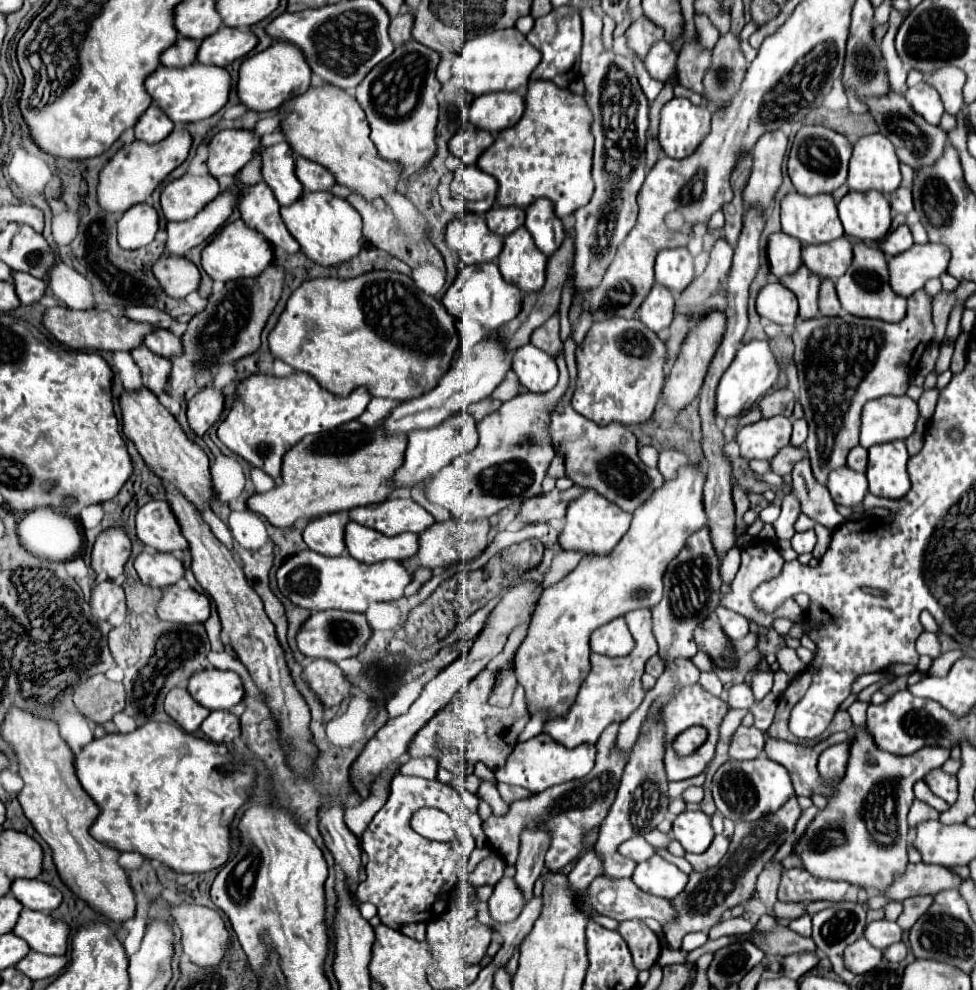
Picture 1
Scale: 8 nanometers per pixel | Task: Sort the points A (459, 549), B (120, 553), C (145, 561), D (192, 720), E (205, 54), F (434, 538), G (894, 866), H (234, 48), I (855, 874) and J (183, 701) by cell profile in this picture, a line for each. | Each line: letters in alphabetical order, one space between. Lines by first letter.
A F
B
C
D J
E H
G I

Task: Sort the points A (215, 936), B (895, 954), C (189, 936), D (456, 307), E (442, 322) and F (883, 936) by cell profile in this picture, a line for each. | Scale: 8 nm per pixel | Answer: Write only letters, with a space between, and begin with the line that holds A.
A C
B
D
E
F

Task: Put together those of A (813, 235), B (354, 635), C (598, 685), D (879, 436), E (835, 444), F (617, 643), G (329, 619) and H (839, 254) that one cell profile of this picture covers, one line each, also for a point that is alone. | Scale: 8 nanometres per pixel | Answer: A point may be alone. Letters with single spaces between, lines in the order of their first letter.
A
B G
C
D
E
F
H

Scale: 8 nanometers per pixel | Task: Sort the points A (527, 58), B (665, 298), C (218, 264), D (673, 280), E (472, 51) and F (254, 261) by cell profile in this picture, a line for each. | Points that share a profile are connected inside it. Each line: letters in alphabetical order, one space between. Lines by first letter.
A E
B
C F
D

